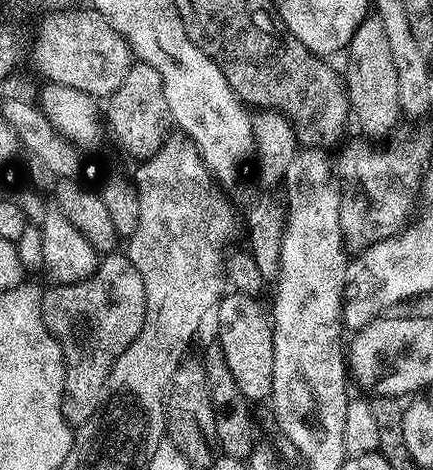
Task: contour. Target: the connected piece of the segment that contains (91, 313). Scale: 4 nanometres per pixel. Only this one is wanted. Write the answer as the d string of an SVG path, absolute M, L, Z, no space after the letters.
M109 253L98 262L95 273L78 283L59 283L42 290L43 325L55 337L63 353L63 401L61 412L66 423L76 429L84 425L105 402L109 374L123 349L139 337L147 313L143 277L128 254Z

